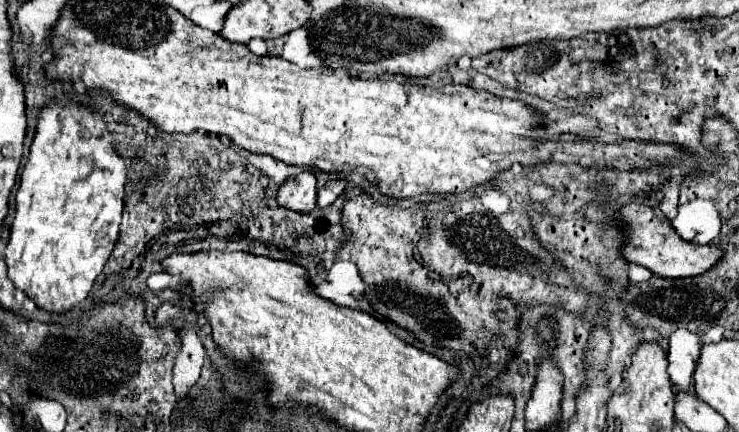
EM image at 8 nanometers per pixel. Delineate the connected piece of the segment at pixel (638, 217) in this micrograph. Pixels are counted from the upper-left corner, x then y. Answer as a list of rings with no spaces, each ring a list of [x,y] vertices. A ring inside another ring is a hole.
[[[631,202],[619,212],[619,220],[625,224],[625,232],[629,236],[627,246],[623,250],[623,256],[639,266],[645,266],[653,274],[661,278],[693,278],[707,270],[711,270],[723,256],[723,250],[709,244],[709,246],[695,246],[691,242],[685,242],[675,228],[671,226],[669,218],[659,210],[645,204]]]

